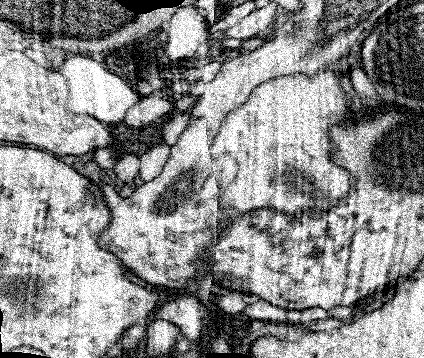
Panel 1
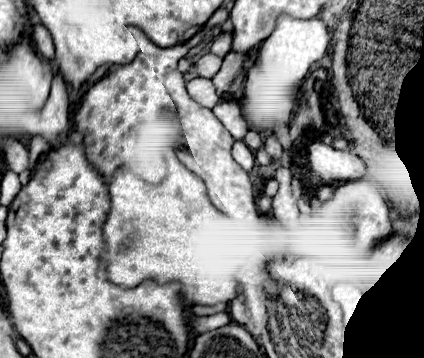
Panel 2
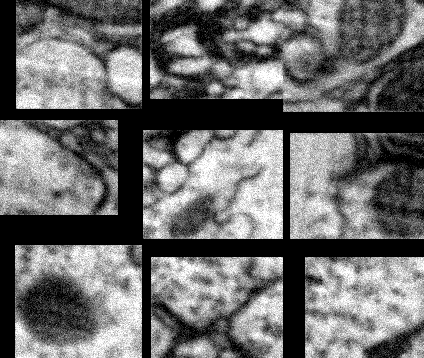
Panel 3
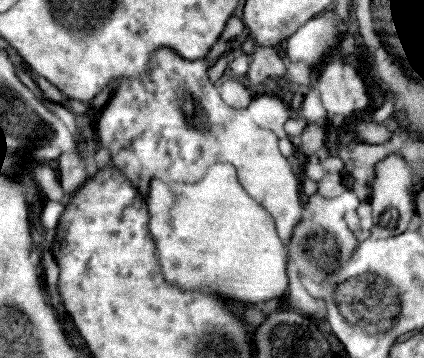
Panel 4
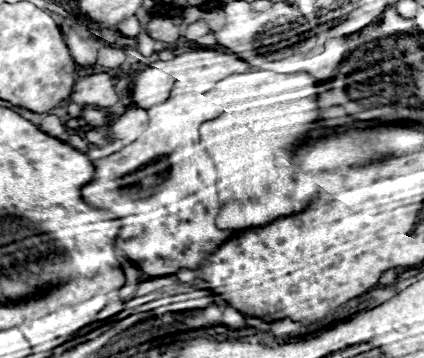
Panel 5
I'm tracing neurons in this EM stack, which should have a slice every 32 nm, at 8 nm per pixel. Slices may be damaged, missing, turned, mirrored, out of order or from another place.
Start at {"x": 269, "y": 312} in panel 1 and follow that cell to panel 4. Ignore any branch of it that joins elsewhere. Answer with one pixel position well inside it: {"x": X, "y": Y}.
{"x": 51, "y": 213}

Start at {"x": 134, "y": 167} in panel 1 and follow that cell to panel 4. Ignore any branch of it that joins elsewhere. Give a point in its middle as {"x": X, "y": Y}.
{"x": 239, "y": 68}

